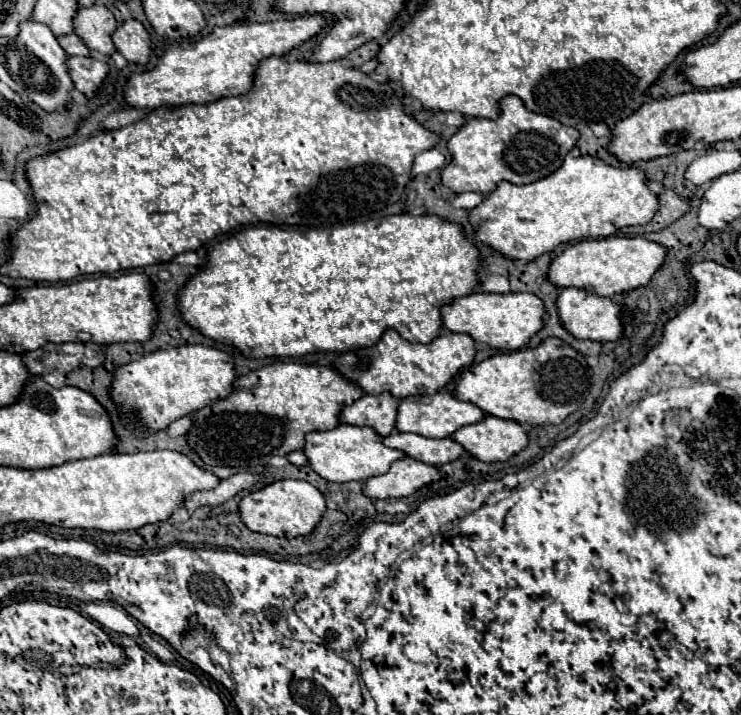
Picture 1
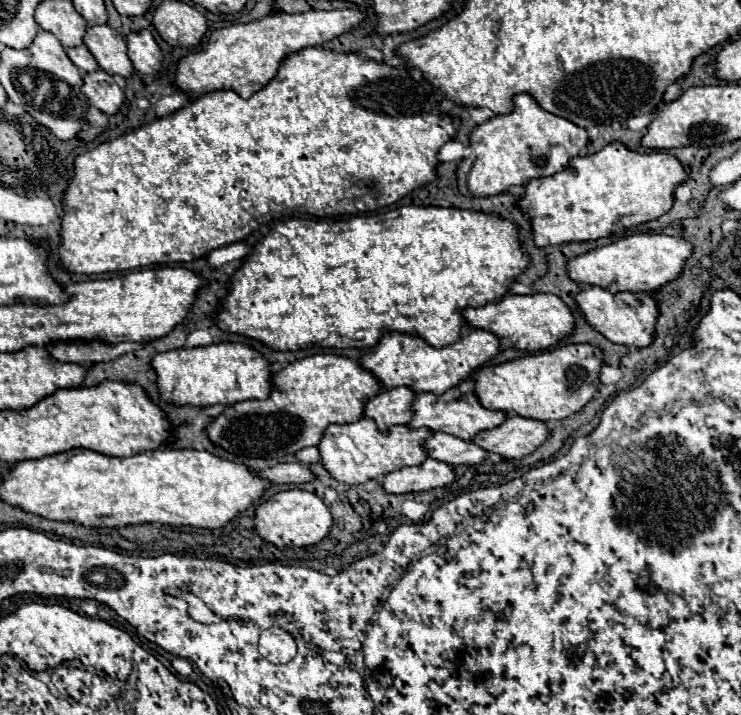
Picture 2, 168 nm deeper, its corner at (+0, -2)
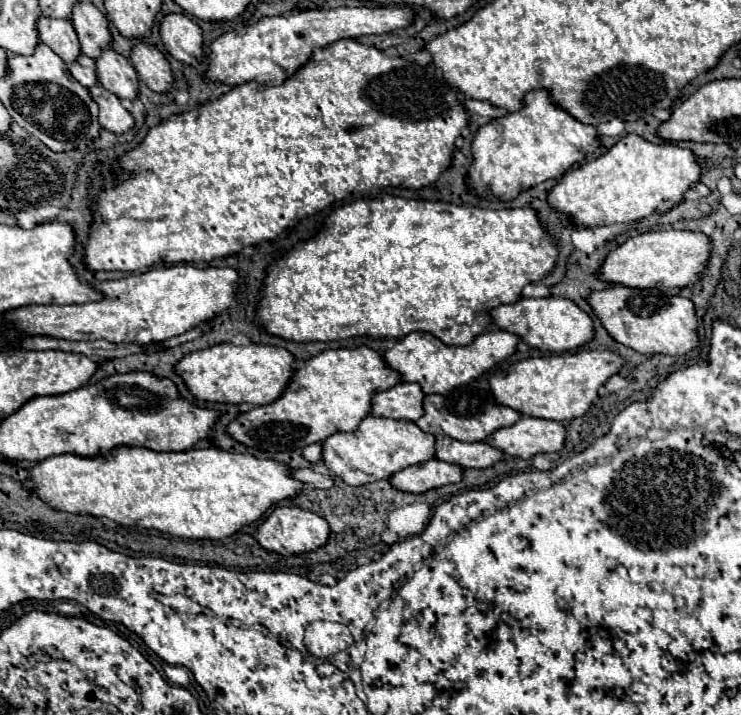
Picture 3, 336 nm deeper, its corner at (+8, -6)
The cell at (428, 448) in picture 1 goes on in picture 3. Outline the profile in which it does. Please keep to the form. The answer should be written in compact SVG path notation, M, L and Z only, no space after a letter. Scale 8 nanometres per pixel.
M437 437L435 441L435 459L459 465L463 469L485 469L497 463L503 453L483 441L479 443L461 443L451 437Z

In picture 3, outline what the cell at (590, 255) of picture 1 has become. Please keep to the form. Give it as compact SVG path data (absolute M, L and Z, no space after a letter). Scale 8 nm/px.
M653 231L627 239L615 251L611 251L597 271L601 281L637 289L651 287L687 287L699 279L709 259L709 239L693 231Z

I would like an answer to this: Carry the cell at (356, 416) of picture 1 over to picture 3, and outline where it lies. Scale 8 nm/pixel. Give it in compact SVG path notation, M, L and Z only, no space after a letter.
M401 381L373 397L371 415L399 421L417 421L423 415L423 397L425 393L417 383Z

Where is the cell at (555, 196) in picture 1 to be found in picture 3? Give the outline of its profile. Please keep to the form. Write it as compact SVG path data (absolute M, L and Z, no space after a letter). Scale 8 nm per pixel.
M627 135L605 155L563 173L549 189L547 203L553 211L567 215L569 225L595 229L613 223L633 223L669 211L683 199L683 193L699 181L699 175L699 163L689 149L673 143L653 145L639 135Z

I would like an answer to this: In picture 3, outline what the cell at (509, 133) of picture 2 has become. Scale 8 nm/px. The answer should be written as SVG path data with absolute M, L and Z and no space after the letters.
M529 91L519 111L507 113L477 129L471 143L473 163L469 167L469 181L477 177L489 195L499 201L511 201L537 183L561 177L575 163L593 155L597 147L599 139L595 127L583 125L567 115L567 111L555 107L547 91Z

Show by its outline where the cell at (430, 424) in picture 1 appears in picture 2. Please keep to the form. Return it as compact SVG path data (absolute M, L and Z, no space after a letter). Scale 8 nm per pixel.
M451 387L449 391L445 391L443 395L435 395L435 393L419 393L415 397L415 403L413 403L413 409L415 409L415 417L413 421L409 423L409 427L413 429L419 429L419 427L429 427L431 431L443 431L443 433L449 433L449 435L455 435L459 439L473 439L479 431L485 431L485 429L493 429L493 427L499 427L507 413L505 411L491 411L491 409L485 409L475 391L465 391L461 393L457 387Z

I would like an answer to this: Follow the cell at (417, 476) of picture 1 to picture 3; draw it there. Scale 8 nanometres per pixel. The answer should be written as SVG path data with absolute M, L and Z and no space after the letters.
M429 459L425 463L407 467L399 473L395 473L389 481L395 489L407 491L407 493L425 493L429 489L437 489L449 483L461 481L463 469L459 465L451 465L445 461Z

